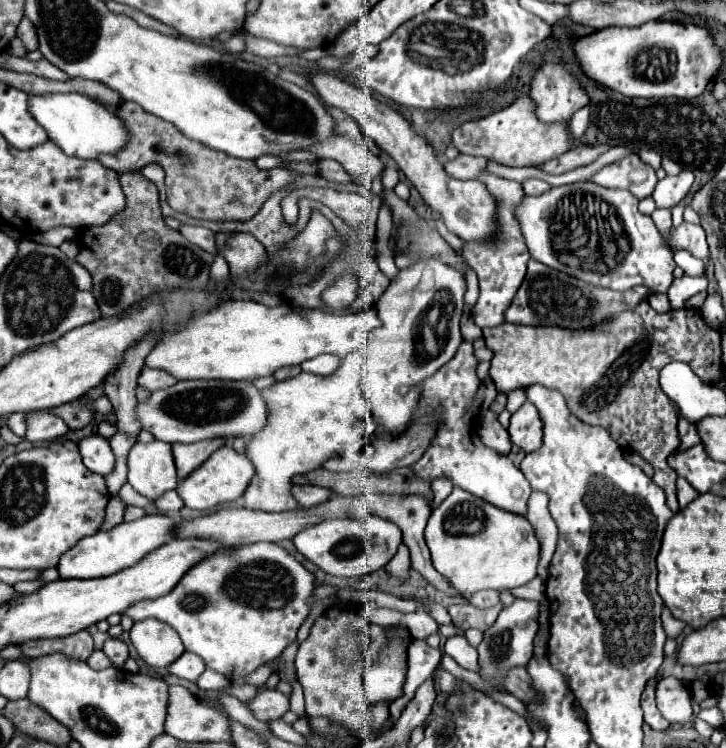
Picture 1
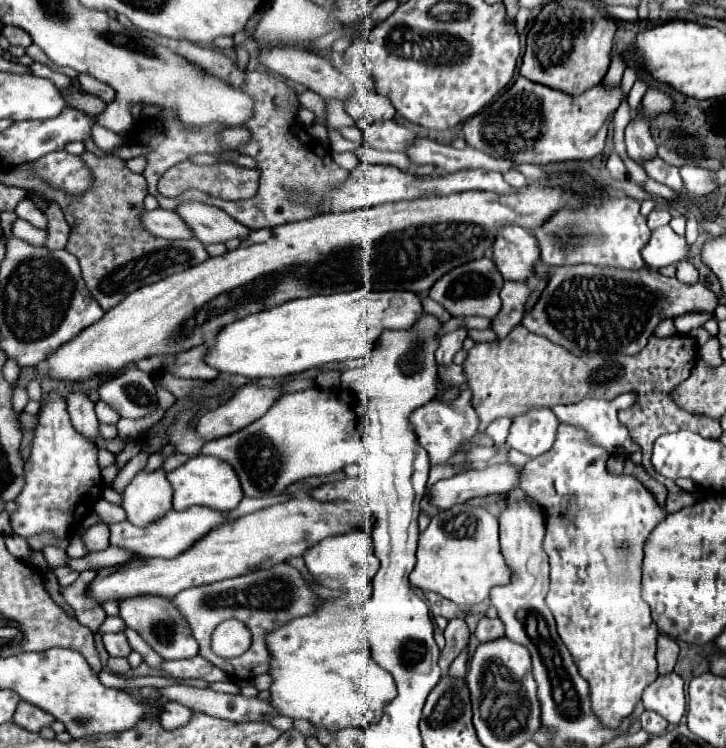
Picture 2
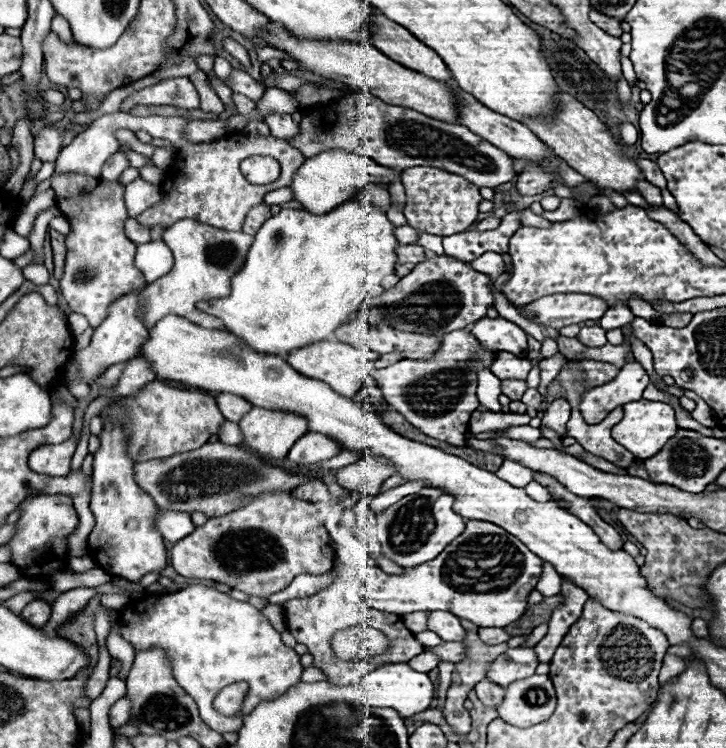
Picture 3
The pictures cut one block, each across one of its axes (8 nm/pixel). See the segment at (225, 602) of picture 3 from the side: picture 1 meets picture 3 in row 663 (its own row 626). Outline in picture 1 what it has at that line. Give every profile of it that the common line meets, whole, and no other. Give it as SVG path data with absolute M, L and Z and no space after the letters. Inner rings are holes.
M256 542L242 548L222 548L210 554L194 564L168 594L136 602L130 610L124 610L124 616L130 616L134 622L156 618L170 624L180 634L184 648L198 654L206 662L206 668L220 672L230 682L236 682L250 676L264 662L278 658L282 650L296 640L296 632L310 612L306 600L310 598L314 584L314 576L284 548L272 542Z

